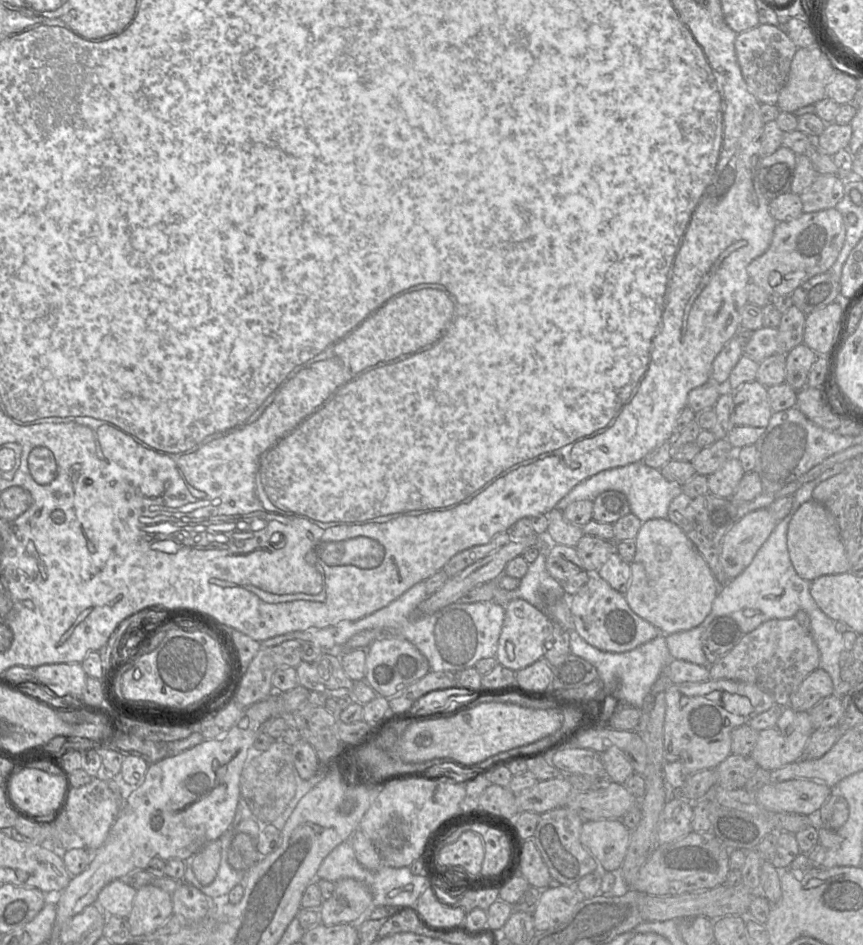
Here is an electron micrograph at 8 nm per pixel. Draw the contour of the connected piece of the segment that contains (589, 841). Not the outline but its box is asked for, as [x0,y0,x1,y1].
[580,819,630,872]

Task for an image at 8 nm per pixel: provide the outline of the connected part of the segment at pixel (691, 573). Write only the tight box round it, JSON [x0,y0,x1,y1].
[624,518,719,635]

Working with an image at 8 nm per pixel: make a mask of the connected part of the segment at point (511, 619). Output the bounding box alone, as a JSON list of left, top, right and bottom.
[495,599,554,672]

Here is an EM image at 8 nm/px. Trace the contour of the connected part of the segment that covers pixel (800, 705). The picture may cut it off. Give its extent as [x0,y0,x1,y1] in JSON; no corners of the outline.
[789,668,833,711]

